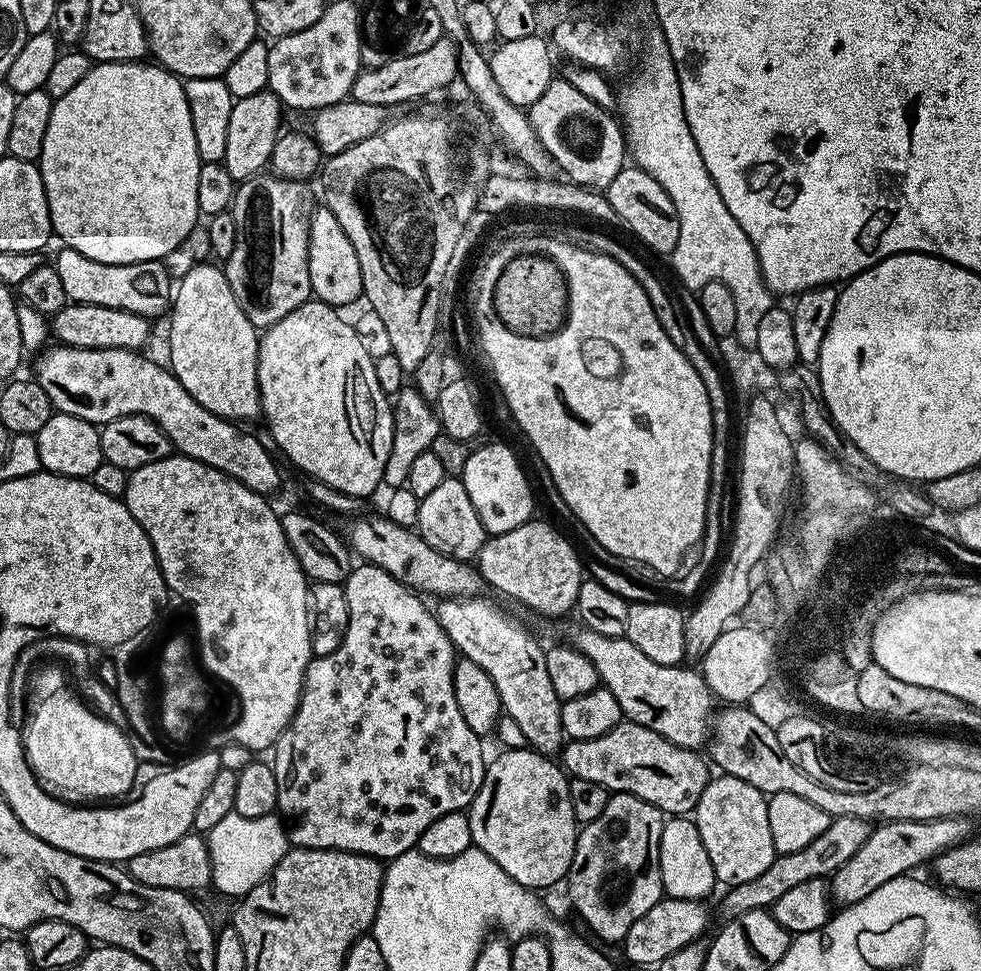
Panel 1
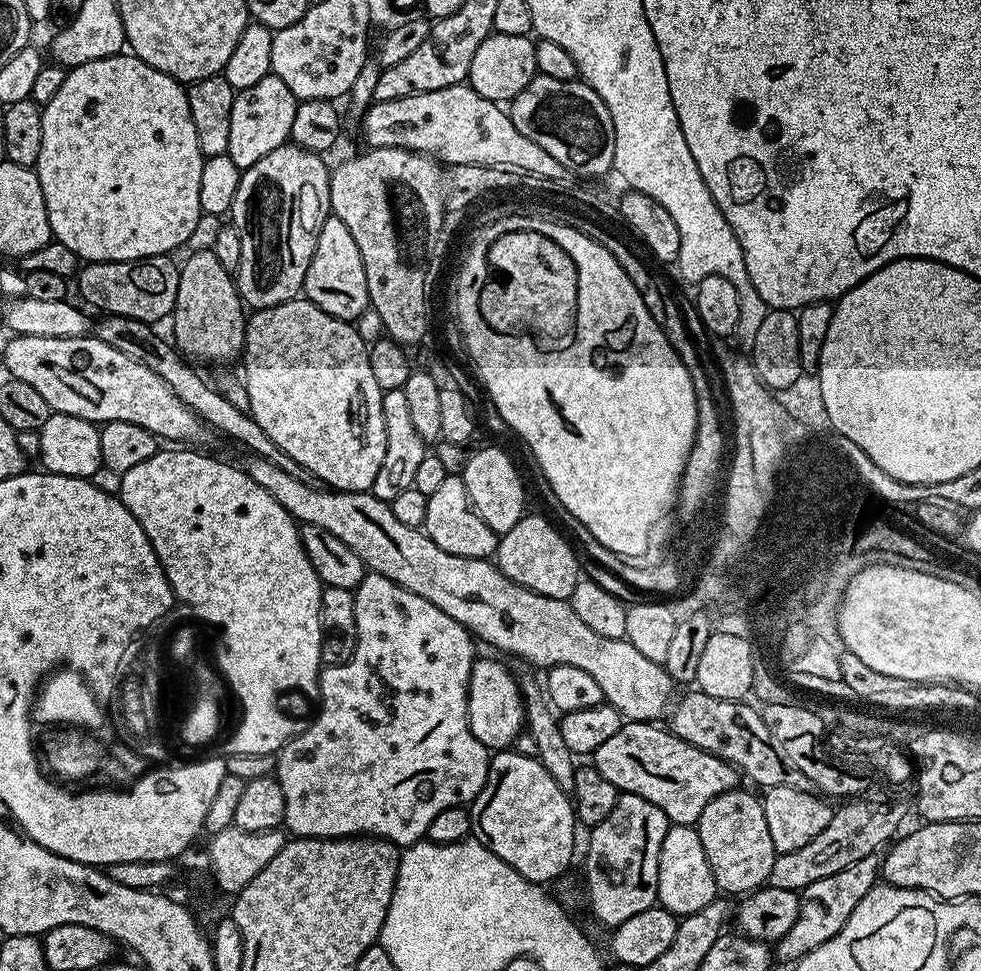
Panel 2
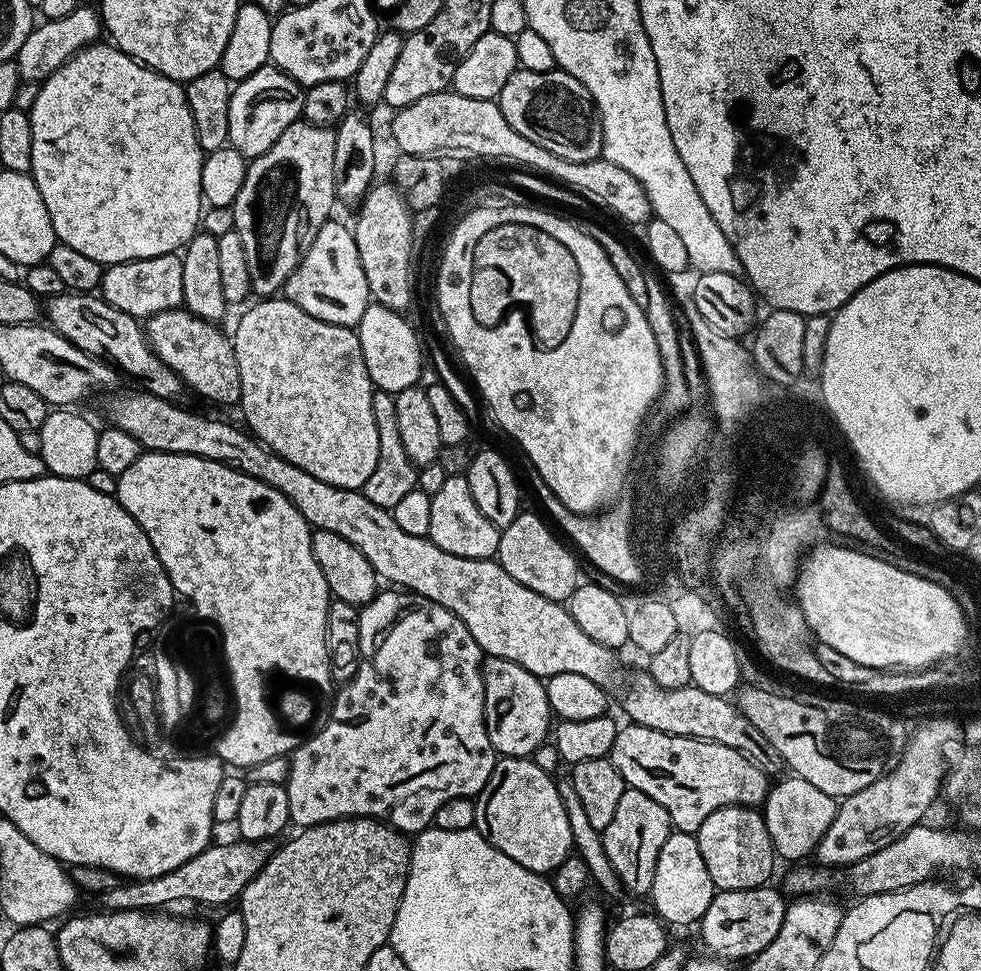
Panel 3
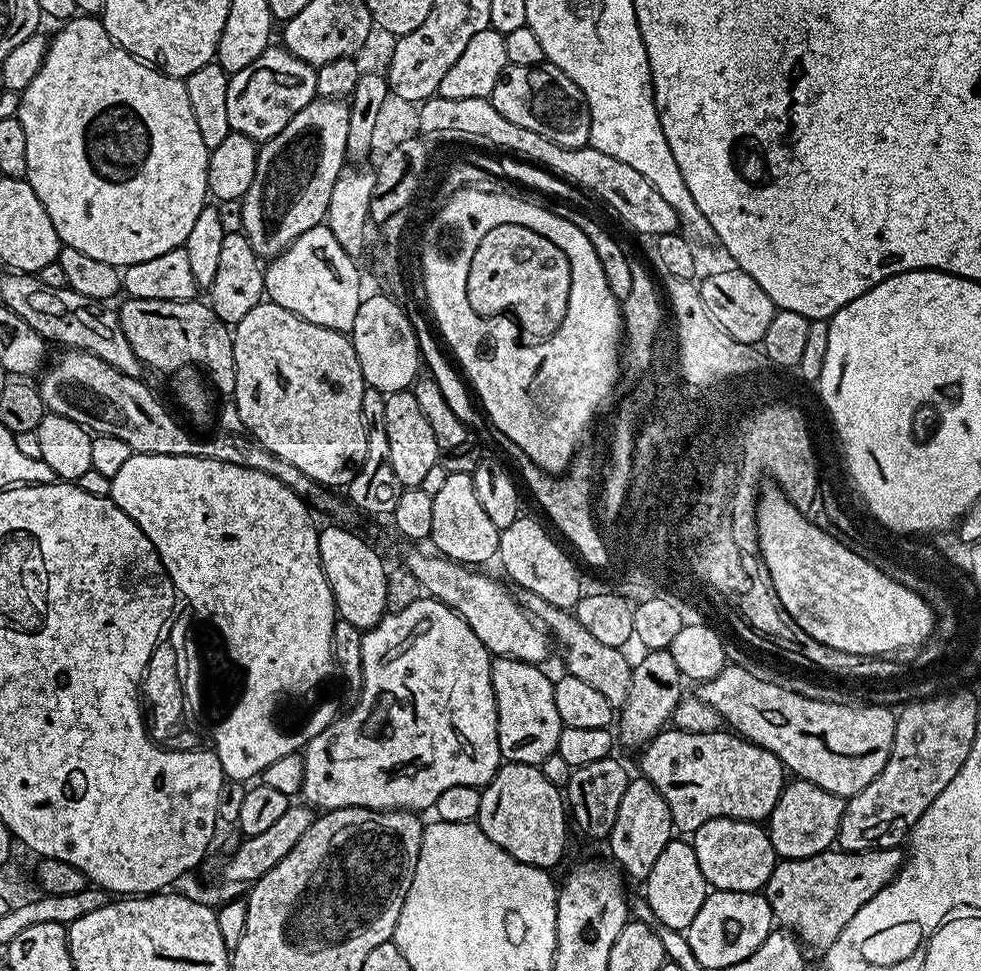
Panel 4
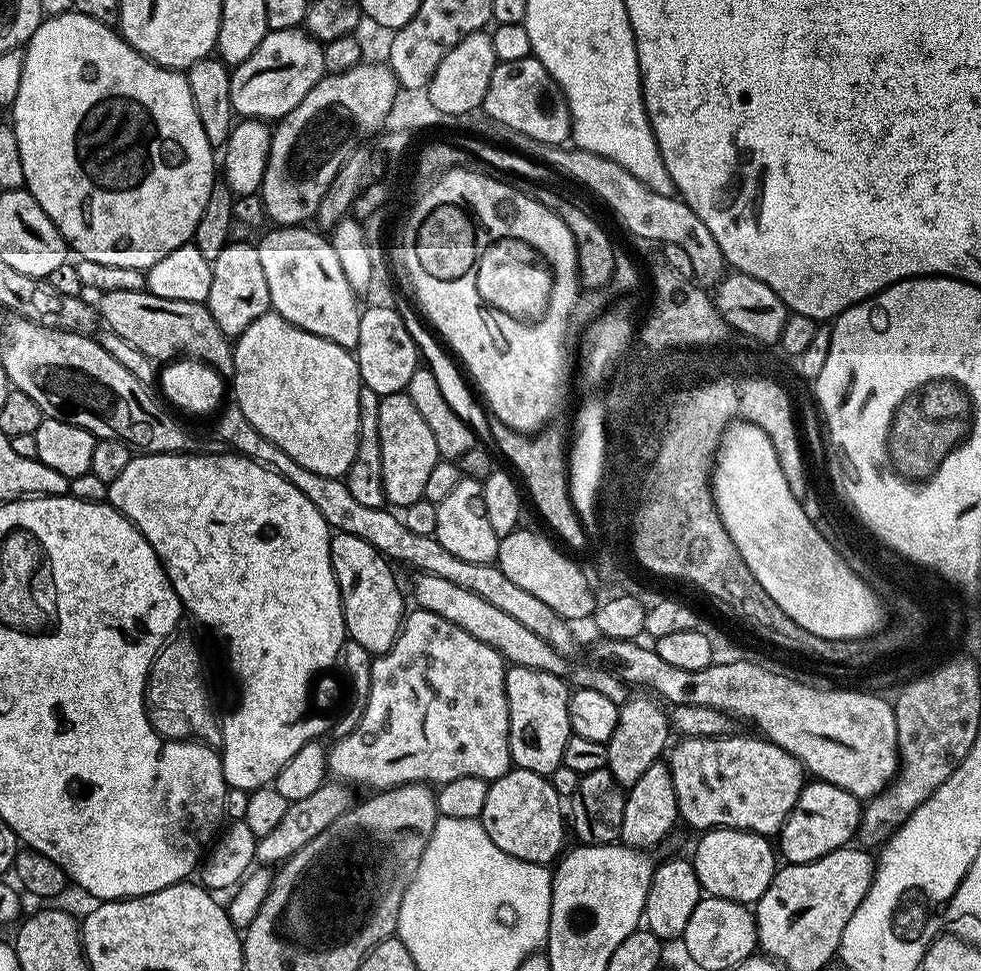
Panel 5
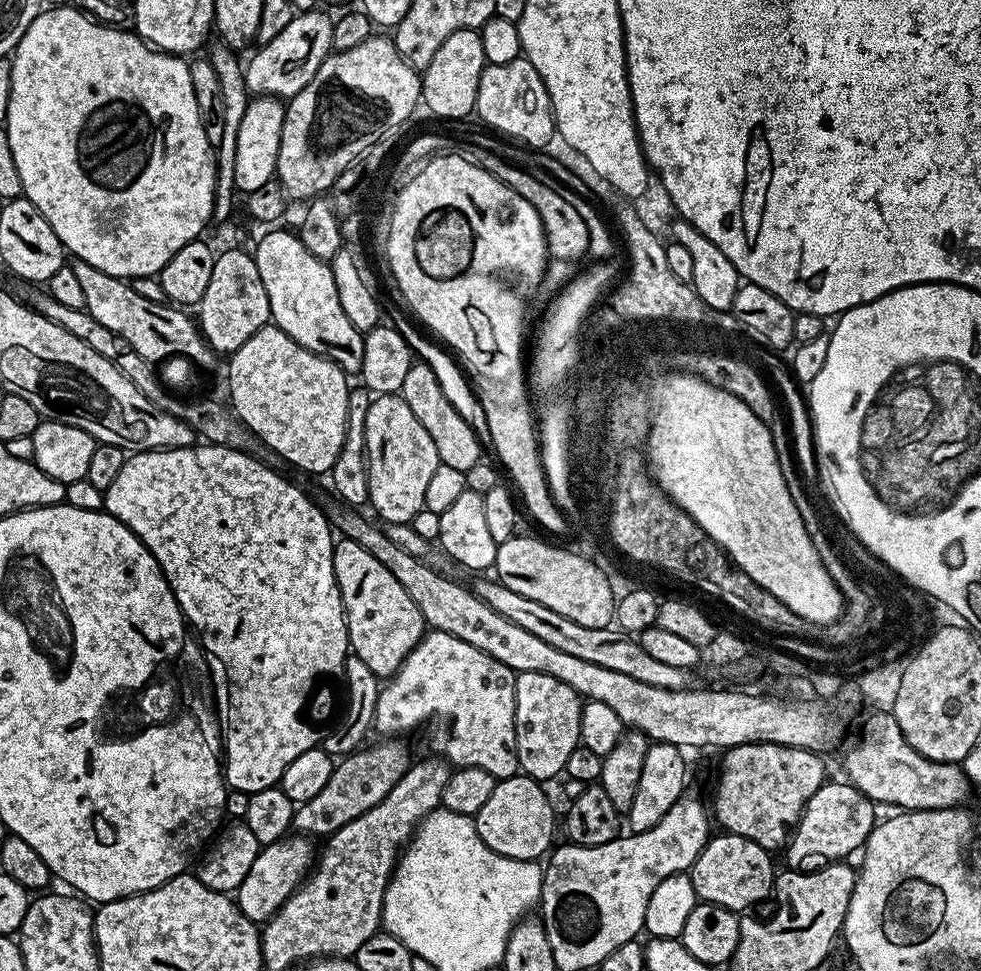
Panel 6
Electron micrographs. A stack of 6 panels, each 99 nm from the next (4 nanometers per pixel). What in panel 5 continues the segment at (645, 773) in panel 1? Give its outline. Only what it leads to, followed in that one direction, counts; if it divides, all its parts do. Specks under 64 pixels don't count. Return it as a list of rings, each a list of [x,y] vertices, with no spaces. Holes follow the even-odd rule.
[[[732,735],[694,736],[671,745],[666,763],[672,771],[679,819],[699,830],[737,828],[775,837],[784,824],[786,809],[796,803],[801,790],[802,765],[759,735]]]

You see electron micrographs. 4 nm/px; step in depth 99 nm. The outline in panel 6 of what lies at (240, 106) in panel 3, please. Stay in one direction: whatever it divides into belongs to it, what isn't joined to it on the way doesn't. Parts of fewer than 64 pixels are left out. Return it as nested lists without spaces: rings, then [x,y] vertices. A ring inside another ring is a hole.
[[[321,10],[301,12],[297,14],[270,42],[260,44],[257,52],[253,54],[244,64],[244,77],[249,93],[257,96],[274,96],[277,98],[291,98],[297,96],[314,78],[318,66],[333,51],[332,46],[332,25],[333,17],[327,16]]]

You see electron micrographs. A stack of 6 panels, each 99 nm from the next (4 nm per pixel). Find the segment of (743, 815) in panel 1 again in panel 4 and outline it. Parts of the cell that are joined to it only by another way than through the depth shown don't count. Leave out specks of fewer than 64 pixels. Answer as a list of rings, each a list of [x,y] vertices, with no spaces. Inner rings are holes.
[[[719,816],[710,822],[706,822],[702,826],[698,826],[698,830],[691,833],[690,843],[694,850],[694,854],[698,854],[698,866],[702,866],[702,874],[706,878],[706,882],[718,892],[760,892],[761,889],[767,885],[770,874],[776,869],[778,863],[778,857],[774,850],[774,846],[772,845],[772,839],[768,837],[767,831],[765,831],[759,823],[750,820],[735,820],[729,816]]]

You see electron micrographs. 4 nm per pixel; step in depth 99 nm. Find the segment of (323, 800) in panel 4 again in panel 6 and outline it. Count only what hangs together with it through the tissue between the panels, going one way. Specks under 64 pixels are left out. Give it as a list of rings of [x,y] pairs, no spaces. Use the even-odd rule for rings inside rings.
[[[435,630],[425,631],[424,636],[410,650],[402,666],[381,687],[376,703],[375,731],[384,738],[400,738],[403,732],[412,732],[423,724],[432,727],[433,753],[447,760],[456,768],[481,768],[496,777],[505,780],[520,772],[518,750],[516,749],[516,678],[517,673],[498,662],[490,654]]]

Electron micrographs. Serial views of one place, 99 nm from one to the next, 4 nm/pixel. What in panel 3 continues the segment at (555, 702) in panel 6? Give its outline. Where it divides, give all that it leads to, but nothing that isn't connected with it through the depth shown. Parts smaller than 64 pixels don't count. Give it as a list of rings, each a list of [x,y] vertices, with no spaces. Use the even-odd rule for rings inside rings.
[[[485,655],[482,660],[484,669],[484,721],[486,734],[501,757],[531,757],[538,746],[542,746],[550,736],[554,724],[552,707],[546,698],[545,681],[522,670],[509,660]]]

